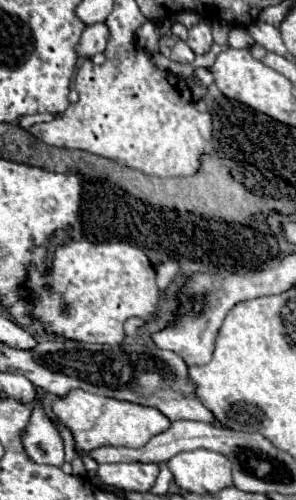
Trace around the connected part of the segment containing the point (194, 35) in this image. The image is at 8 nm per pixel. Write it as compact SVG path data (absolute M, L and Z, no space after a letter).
M200 21L198 25L194 25L188 33L188 45L194 53L202 55L202 53L208 53L210 51L210 45L212 45L212 33L210 33L210 25Z

